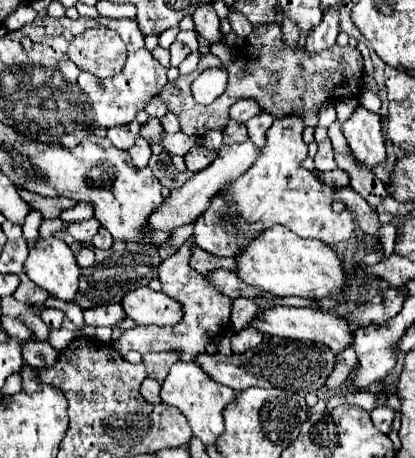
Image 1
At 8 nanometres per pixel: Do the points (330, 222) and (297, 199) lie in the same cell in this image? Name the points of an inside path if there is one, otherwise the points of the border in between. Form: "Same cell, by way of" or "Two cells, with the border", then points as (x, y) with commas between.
Same cell, by way of (310, 213)

